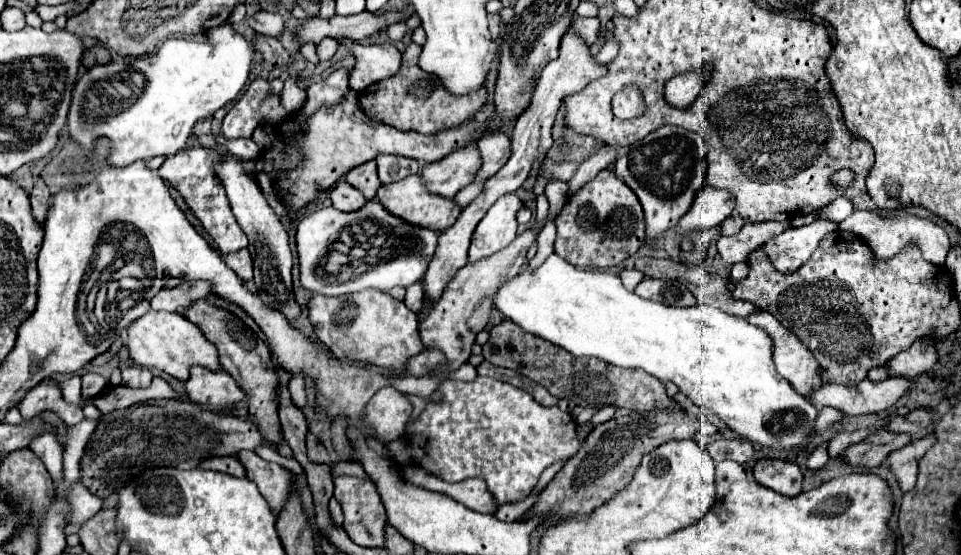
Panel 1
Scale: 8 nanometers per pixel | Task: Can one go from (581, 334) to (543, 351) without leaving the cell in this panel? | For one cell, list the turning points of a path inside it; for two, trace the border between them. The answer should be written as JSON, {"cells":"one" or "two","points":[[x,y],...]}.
{"cells":"two","points":[[515,324],[521,326],[530,334],[534,334],[534,336],[539,336],[556,346],[561,346],[574,356],[596,357],[609,363]]}

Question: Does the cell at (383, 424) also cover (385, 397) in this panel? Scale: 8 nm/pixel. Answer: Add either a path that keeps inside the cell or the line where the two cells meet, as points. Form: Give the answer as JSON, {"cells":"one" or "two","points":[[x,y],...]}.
{"cells":"one","points":[[388,416]]}

